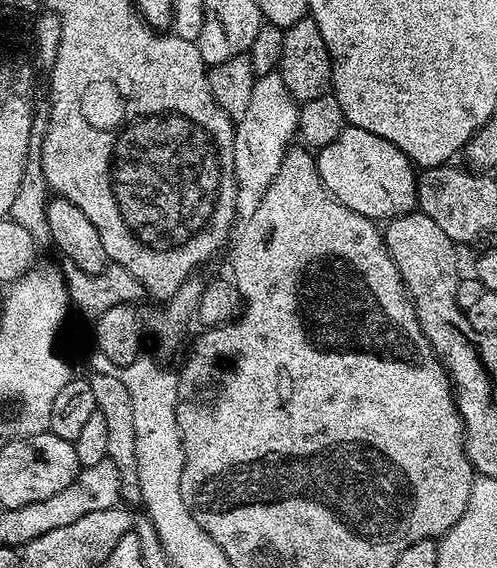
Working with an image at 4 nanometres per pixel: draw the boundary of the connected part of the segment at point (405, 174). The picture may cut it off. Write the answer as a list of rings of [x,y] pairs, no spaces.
[[[346,127],[329,146],[318,149],[315,165],[321,182],[349,210],[386,222],[417,208],[417,168],[393,142],[369,130]]]

